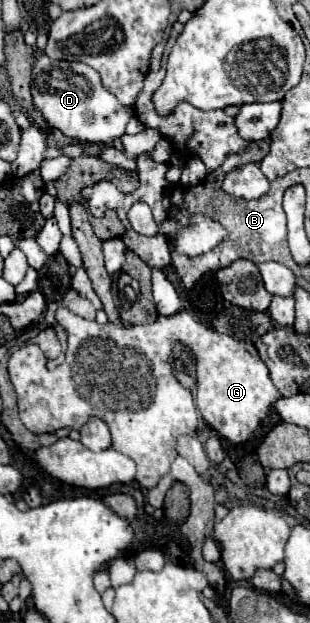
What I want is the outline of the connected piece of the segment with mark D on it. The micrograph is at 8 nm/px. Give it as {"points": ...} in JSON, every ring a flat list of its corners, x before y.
{"points":[[41,54,33,64,31,94,35,106,41,110,51,128,81,142,109,144,125,134,125,126,133,116,133,108,123,108,123,104,119,104,119,100,103,88,99,72,91,66,83,62,51,60,47,54]]}

